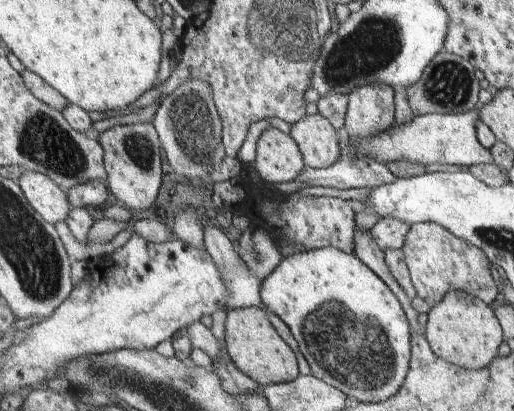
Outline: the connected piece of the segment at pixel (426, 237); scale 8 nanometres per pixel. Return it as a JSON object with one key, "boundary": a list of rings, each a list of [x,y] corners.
{"boundary":[[[416,223],[412,225],[406,244],[402,249],[409,264],[414,286],[417,288],[417,296],[423,298],[431,307],[441,303],[446,293],[459,286],[477,295],[480,299],[486,301],[486,304],[492,304],[496,300],[498,286],[494,284],[494,278],[492,278],[489,256],[479,246],[457,237],[442,225],[438,223]]]}

